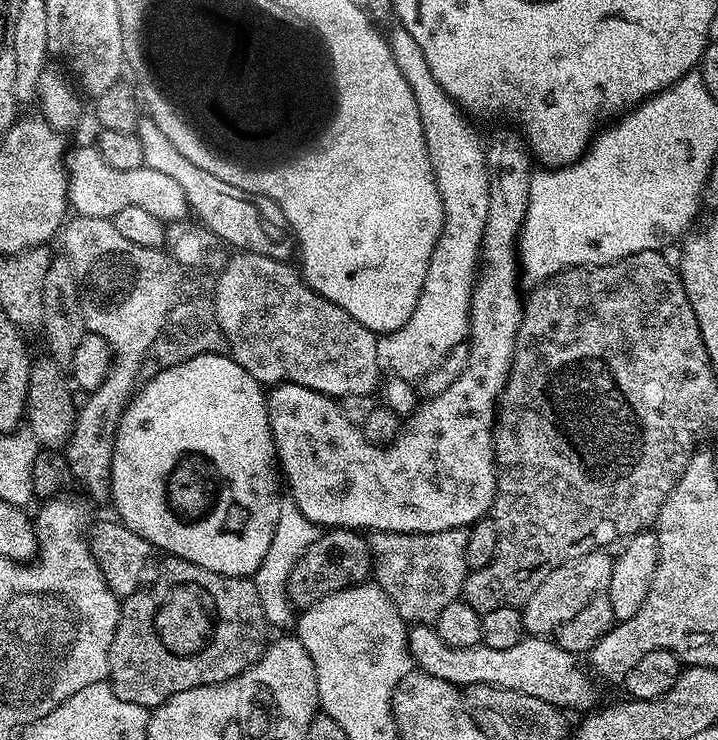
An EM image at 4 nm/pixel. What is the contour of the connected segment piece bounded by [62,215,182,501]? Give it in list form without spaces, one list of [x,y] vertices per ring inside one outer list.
[[[73,215],[63,225],[63,236],[63,255],[74,266],[76,281],[80,283],[85,329],[98,334],[98,338],[105,340],[111,348],[112,368],[102,386],[87,393],[85,400],[88,401],[79,405],[76,425],[72,427],[68,447],[62,454],[68,459],[72,480],[80,483],[94,499],[107,501],[112,491],[112,451],[116,431],[129,400],[137,391],[140,367],[144,359],[149,359],[172,307],[178,303],[182,272],[167,251],[129,242],[118,234],[111,219]]]

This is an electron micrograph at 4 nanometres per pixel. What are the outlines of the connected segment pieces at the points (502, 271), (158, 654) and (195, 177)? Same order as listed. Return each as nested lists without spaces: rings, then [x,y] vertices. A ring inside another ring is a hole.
[[[500,132],[489,143],[486,148],[486,159],[488,162],[488,185],[490,186],[490,210],[486,220],[486,230],[484,231],[484,247],[482,249],[482,267],[478,272],[478,279],[475,288],[472,290],[472,311],[470,313],[470,345],[469,362],[465,370],[448,389],[436,396],[429,396],[417,407],[414,415],[411,417],[412,425],[405,427],[397,436],[394,443],[381,446],[372,444],[363,431],[357,425],[350,422],[340,411],[339,403],[333,397],[324,396],[322,393],[307,389],[306,386],[292,383],[279,383],[267,393],[268,417],[270,418],[270,430],[274,438],[276,447],[276,458],[278,461],[279,471],[286,481],[286,488],[290,491],[290,498],[298,506],[310,522],[324,530],[333,528],[348,528],[359,530],[364,534],[374,532],[401,532],[402,534],[434,534],[435,532],[445,532],[455,528],[468,528],[476,523],[477,520],[485,519],[491,513],[492,499],[496,496],[496,445],[494,443],[494,429],[496,426],[496,415],[500,395],[504,393],[504,387],[508,381],[508,375],[512,369],[512,359],[514,358],[514,346],[516,345],[516,335],[520,329],[520,323],[524,317],[525,301],[520,300],[520,280],[522,281],[522,265],[518,259],[518,241],[521,231],[524,227],[524,219],[528,213],[528,195],[530,194],[530,182],[534,175],[533,157],[530,155],[530,149],[521,133]]]
[[[168,558],[163,561],[160,579],[140,589],[134,595],[127,597],[120,605],[120,621],[114,634],[114,642],[110,642],[110,658],[108,670],[113,690],[122,698],[122,702],[134,702],[149,710],[166,702],[174,694],[182,694],[182,690],[194,690],[198,686],[221,684],[238,674],[245,672],[253,662],[264,653],[270,643],[270,625],[266,614],[262,614],[262,598],[258,598],[255,579],[246,576],[223,576],[214,574],[214,570],[206,570],[202,566],[194,566],[194,562]]]
[[[150,118],[141,119],[135,133],[142,142],[144,167],[158,170],[158,174],[166,174],[173,182],[178,182],[178,186],[182,186],[182,194],[186,194],[191,215],[229,249],[253,252],[282,261],[287,261],[291,252],[293,255],[294,237],[282,210],[273,200],[253,196],[230,186],[230,182],[222,182],[222,178],[214,178],[214,174],[206,174],[206,170],[194,166],[190,158],[185,158]]]

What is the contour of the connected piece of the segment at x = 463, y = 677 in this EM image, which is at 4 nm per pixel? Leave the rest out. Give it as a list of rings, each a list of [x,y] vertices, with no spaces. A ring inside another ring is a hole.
[[[416,626],[408,634],[408,653],[412,655],[415,667],[419,671],[434,674],[434,678],[442,678],[457,686],[492,684],[496,688],[518,690],[522,694],[530,694],[530,698],[542,698],[542,702],[550,702],[555,708],[561,710],[569,710],[568,708],[592,710],[597,707],[596,688],[592,685],[593,677],[587,671],[584,673],[580,669],[580,664],[576,661],[579,659],[573,653],[562,650],[562,646],[558,646],[555,639],[552,638],[528,636],[522,642],[518,642],[518,646],[510,646],[506,650],[490,650],[483,646],[455,648],[446,646],[446,642],[442,642],[442,638],[438,638],[435,627]]]

